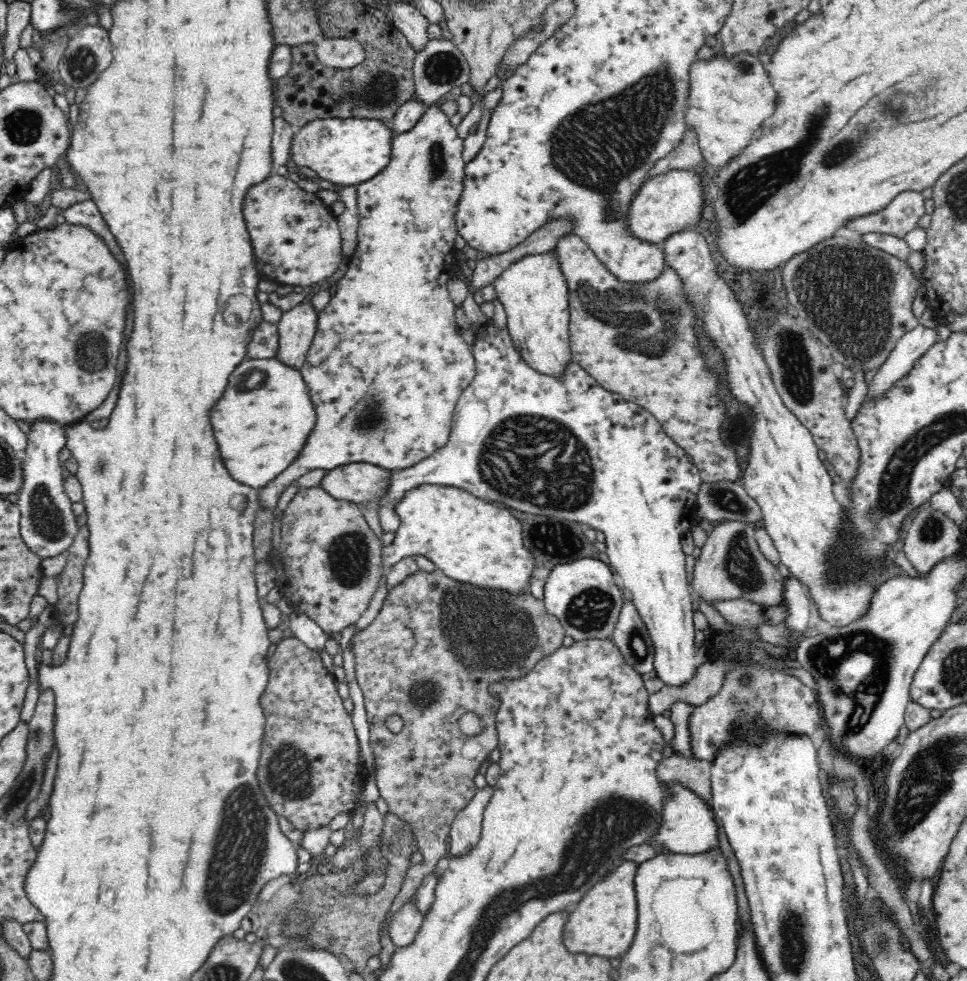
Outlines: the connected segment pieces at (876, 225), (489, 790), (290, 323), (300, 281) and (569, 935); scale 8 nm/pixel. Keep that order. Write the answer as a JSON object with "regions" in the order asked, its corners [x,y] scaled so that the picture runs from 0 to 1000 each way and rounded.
{"regions":[[[[935,195],[928,198],[916,212],[904,218],[882,222],[875,229],[888,239],[913,236],[935,243],[943,232],[950,230],[950,224],[956,219],[953,197]]],[[[506,800],[494,804],[492,810],[467,837],[465,846],[465,871],[480,871],[495,858],[498,848],[499,828],[509,814],[510,803]]],[[[321,309],[293,318],[286,329],[289,353],[283,365],[310,377],[327,340],[329,320]]],[[[285,173],[254,194],[250,220],[261,248],[263,272],[269,283],[286,290],[327,292],[338,285],[355,262],[349,221],[325,196],[317,196]]],[[[645,879],[639,885],[635,885],[627,895],[623,895],[618,903],[606,907],[604,915],[589,930],[583,948],[583,964],[592,972],[606,970],[606,972],[616,972],[627,977],[639,977],[651,966],[658,952],[659,940],[656,905],[658,885],[660,885],[658,879]]]]}

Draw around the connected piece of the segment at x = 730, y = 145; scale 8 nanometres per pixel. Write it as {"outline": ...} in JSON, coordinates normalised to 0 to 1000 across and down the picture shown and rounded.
{"outline":[[[745,52],[734,59],[721,58],[711,69],[711,108],[707,114],[710,130],[716,130],[726,159],[732,167],[745,171],[755,161],[763,159],[788,128],[786,122],[798,118],[802,108],[802,94],[792,77],[784,55]]]}

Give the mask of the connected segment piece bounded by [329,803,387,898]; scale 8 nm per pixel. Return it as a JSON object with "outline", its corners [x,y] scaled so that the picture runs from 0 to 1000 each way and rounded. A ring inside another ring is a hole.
{"outline":[[[387,819],[375,820],[374,822],[378,823],[378,828],[376,828],[375,840],[371,845],[370,854],[365,852],[358,857],[356,854],[355,860],[347,864],[346,871],[341,873],[340,876],[345,883],[345,888],[350,890],[363,890],[366,885],[374,886],[376,891],[360,904],[362,904],[362,910],[366,910],[367,913],[381,915],[381,913],[389,913],[388,911],[395,905],[399,897],[400,879],[396,877],[394,872],[397,833]],[[372,878],[374,878],[374,881],[370,880]]]}

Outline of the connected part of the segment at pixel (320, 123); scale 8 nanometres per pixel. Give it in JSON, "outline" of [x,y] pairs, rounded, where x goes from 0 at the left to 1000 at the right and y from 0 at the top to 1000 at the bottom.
{"outline":[[[336,120],[316,125],[311,131],[307,133],[302,142],[302,163],[310,169],[319,169],[329,180],[341,183],[354,190],[369,190],[373,186],[378,186],[387,178],[393,177],[404,162],[406,141],[406,130],[392,120]]]}

